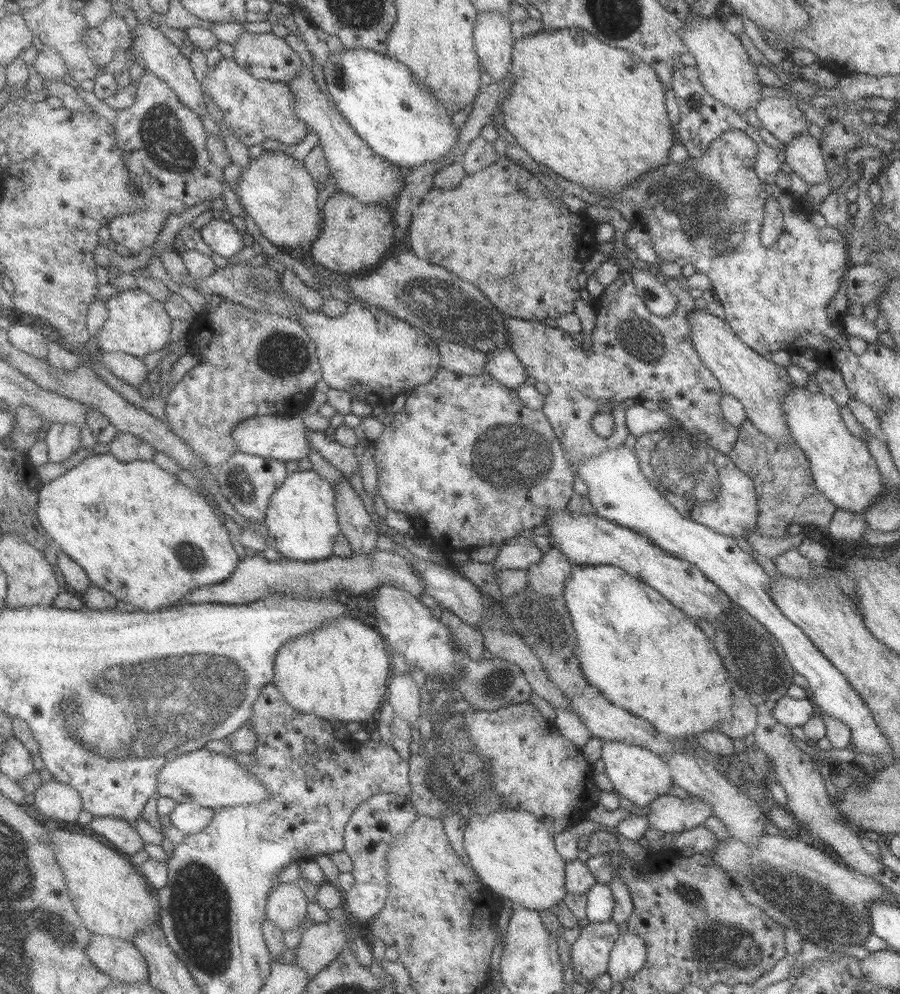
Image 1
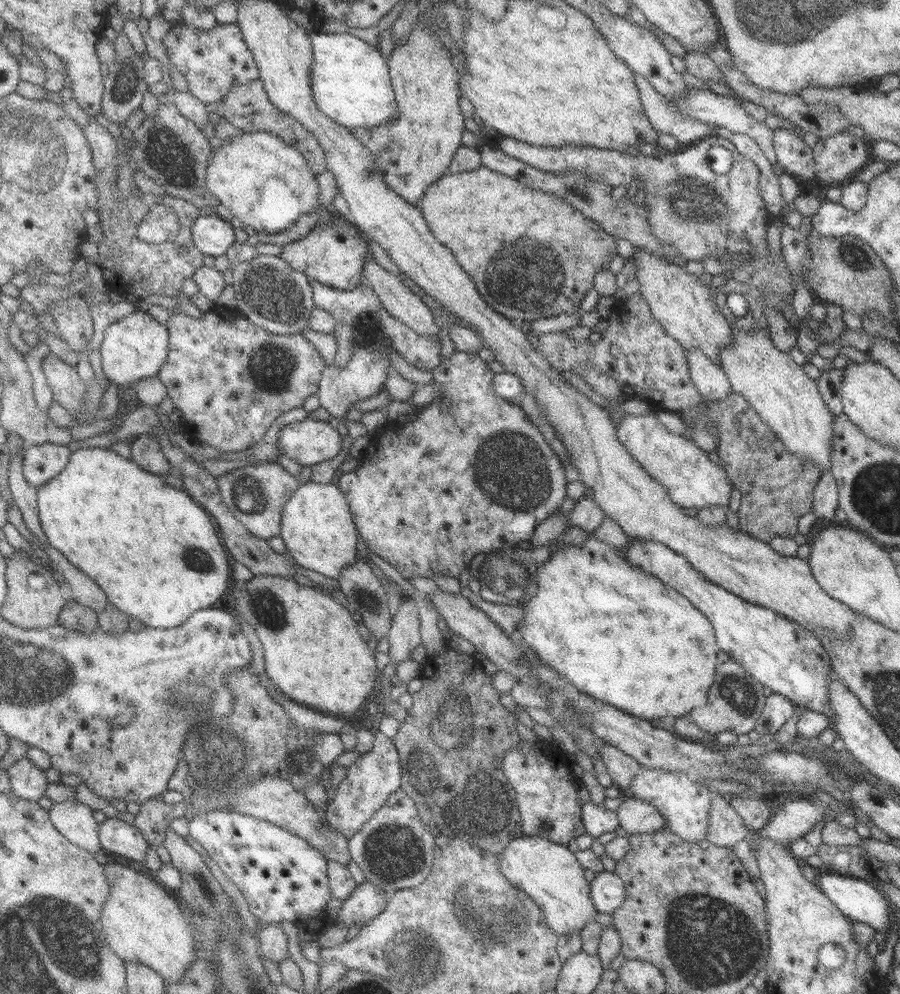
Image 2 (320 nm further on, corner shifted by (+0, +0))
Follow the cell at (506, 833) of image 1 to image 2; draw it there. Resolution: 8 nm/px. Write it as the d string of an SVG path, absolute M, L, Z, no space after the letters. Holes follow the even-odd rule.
M523 834L509 842L497 856L502 874L512 885L534 899L546 917L548 927L558 937L568 932L581 932L586 925L595 920L598 909L592 900L591 883L586 880L585 868L567 845L549 841L538 835Z

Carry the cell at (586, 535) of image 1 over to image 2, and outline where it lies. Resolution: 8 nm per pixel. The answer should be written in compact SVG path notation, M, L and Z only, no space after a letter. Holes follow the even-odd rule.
M631 540L631 547L619 550L634 566L653 574L666 586L682 594L701 610L715 628L719 650L728 652L750 676L802 709L822 712L832 720L835 710L830 706L831 658L821 640L801 624L765 606L738 598L722 586L702 576L682 554L676 554L662 542Z

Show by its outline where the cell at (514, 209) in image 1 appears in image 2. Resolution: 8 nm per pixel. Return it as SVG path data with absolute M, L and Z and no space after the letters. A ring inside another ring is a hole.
M485 166L456 174L448 172L433 182L424 194L422 212L433 235L452 250L482 298L515 322L580 311L584 296L594 286L595 276L609 269L612 258L619 255L617 237L608 234L596 221L586 218L563 198L524 186L519 179Z

